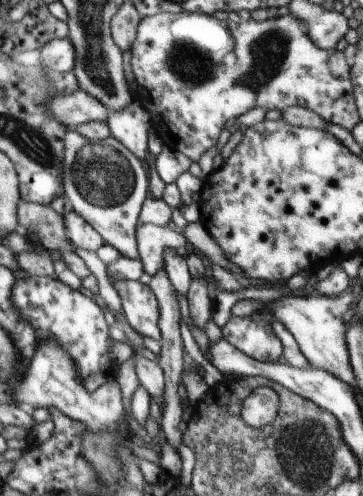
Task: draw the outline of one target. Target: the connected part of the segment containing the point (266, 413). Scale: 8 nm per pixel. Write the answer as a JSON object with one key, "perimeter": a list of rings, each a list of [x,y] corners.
{"perimeter":[[[267,386],[253,387],[240,410],[243,423],[250,427],[264,427],[276,418],[279,404],[279,396],[274,389],[270,390]]]}

